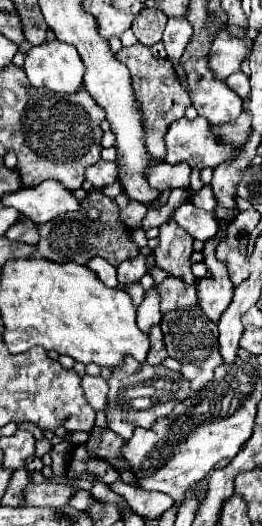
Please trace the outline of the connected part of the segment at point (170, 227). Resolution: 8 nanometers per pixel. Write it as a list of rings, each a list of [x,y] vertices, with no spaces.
[[[171,216],[167,224],[159,226],[159,246],[155,248],[157,266],[171,276],[187,280],[187,284],[193,284],[195,276],[191,274],[191,254],[193,238],[187,236]]]

